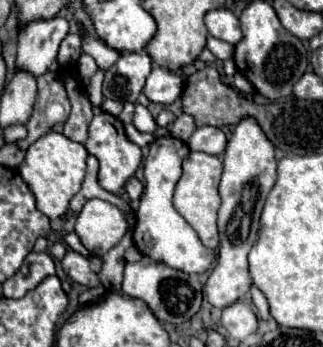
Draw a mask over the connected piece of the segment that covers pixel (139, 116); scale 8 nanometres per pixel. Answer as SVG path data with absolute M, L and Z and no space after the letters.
M136 104L136 112L134 112L134 126L140 130L140 132L156 132L156 122L152 118L152 114L148 112L146 106L142 104Z

